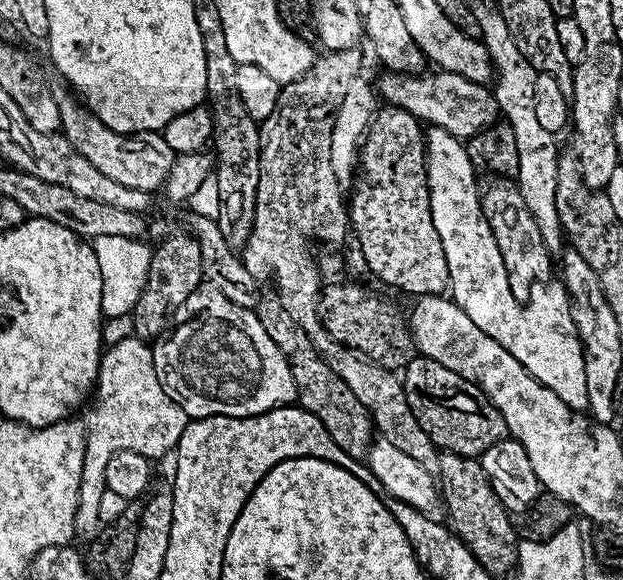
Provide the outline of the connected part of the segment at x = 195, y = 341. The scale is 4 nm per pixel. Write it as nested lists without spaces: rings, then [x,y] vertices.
[[[209,283],[199,285],[192,295],[188,295],[188,299],[184,299],[181,307],[174,310],[168,332],[155,340],[152,348],[152,360],[160,383],[187,418],[255,417],[284,405],[295,404],[298,392],[288,359],[280,347],[268,339],[268,331],[264,331],[257,312],[232,303]]]

